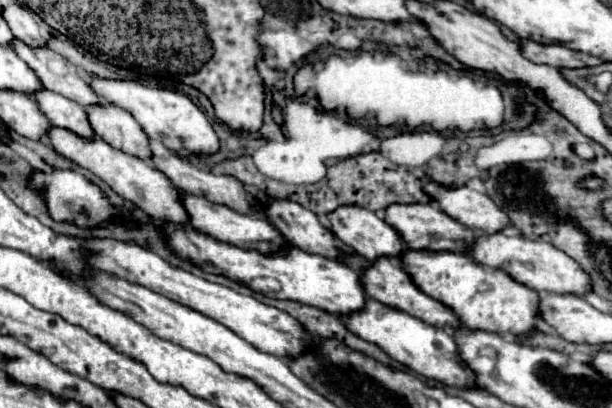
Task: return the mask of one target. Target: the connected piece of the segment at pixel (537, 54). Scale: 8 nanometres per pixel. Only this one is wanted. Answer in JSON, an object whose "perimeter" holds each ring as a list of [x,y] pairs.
{"perimeter":[[[520,41],[520,53],[534,63],[544,63],[550,67],[586,67],[582,61],[574,59],[572,51],[562,45],[542,45],[536,41]]]}

